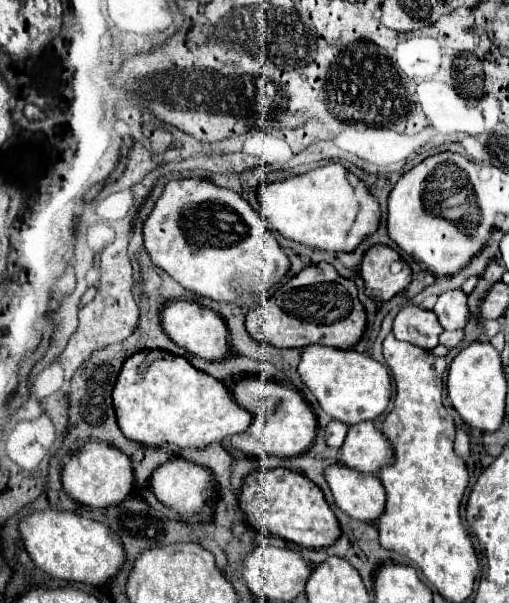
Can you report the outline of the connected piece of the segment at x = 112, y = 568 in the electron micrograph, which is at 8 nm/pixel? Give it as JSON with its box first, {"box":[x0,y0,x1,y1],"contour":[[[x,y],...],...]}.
{"box":[20,508,126,586],"contour":[[[56,508],[44,510],[44,512],[34,512],[32,516],[22,520],[20,534],[22,534],[24,546],[30,554],[30,558],[34,560],[34,564],[58,580],[106,586],[120,572],[120,568],[126,562],[126,552],[122,550],[122,540],[108,526],[104,526],[102,522],[96,522],[96,520],[76,516],[72,512],[64,512],[64,510],[56,510]]]}

